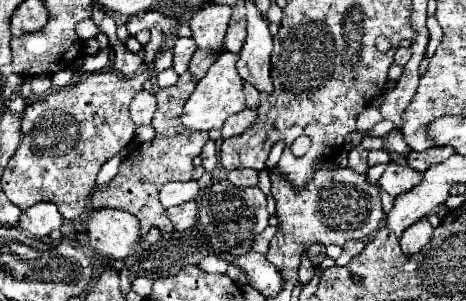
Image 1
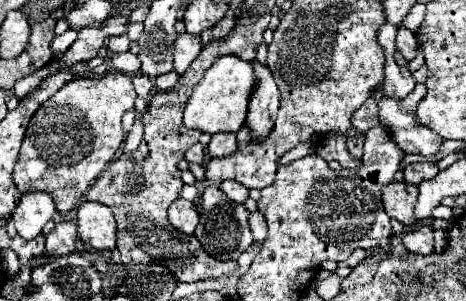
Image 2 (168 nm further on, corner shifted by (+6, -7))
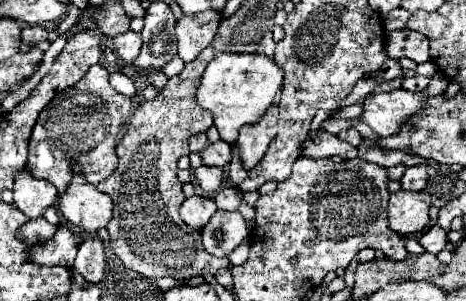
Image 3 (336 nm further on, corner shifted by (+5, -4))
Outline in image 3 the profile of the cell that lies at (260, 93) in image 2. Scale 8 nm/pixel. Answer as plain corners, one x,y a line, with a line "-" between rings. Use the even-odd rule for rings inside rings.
275,105
267,109
261,121
257,121
255,125
245,125
239,131
237,145
239,145
239,153
241,153
245,169
251,169
261,161
275,133
277,133
277,107

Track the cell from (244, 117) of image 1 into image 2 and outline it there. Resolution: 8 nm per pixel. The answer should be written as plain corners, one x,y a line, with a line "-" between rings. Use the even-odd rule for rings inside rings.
214,134
208,144
208,156
210,158
226,158
234,154
238,148
236,134

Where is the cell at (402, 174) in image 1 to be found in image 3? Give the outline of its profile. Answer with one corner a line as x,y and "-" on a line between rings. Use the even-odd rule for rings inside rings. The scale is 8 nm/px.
405,191
391,193
389,199
389,227
399,235
421,233
429,225
431,199
427,191

